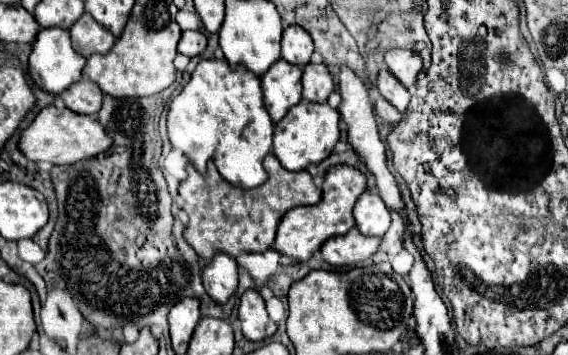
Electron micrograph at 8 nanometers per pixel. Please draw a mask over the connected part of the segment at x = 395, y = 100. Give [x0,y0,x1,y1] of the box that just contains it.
[377,67,411,111]

